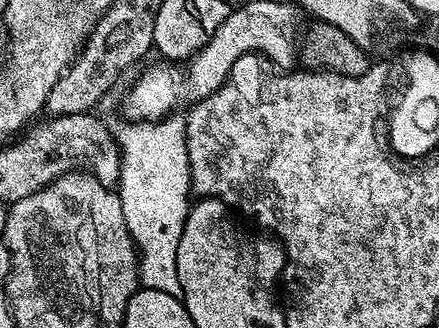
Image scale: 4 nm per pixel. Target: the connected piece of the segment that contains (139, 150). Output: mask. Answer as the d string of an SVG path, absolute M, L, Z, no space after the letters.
M177 113L159 121L123 122L114 129L115 141L122 154L116 192L121 199L124 221L138 251L139 282L145 289L182 297L176 252L192 204L185 116Z

